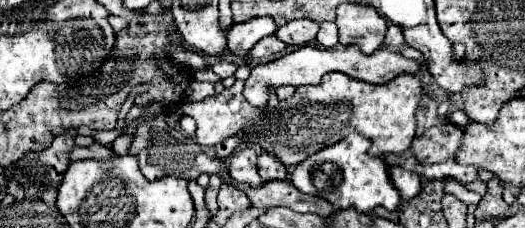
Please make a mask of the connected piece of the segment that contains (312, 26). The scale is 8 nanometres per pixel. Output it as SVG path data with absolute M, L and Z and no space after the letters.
M291 20L289 24L281 26L275 34L285 44L303 46L303 44L311 44L315 40L317 30L319 30L319 24L313 20Z

